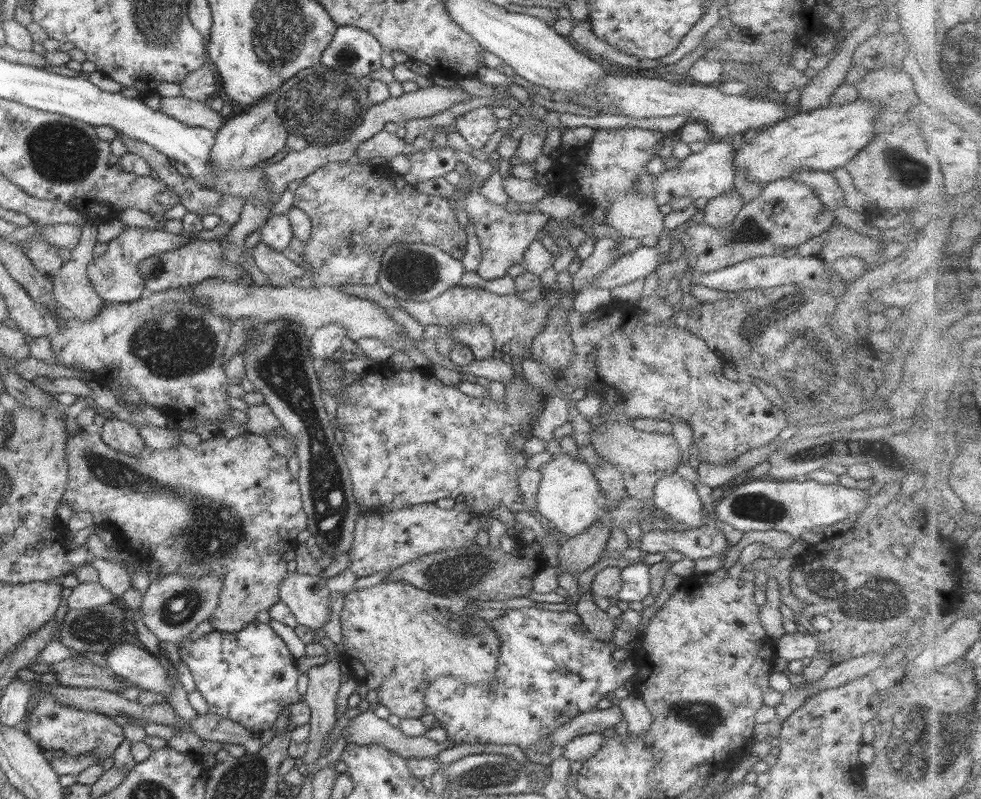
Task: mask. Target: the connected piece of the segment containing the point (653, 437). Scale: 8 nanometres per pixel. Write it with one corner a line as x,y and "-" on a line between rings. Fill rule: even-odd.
630,422
601,423
592,427
590,444
596,456
609,462
620,474
624,481
626,496
633,500
650,500
653,487
662,476
676,473
676,465
681,464
678,445
671,435
638,432

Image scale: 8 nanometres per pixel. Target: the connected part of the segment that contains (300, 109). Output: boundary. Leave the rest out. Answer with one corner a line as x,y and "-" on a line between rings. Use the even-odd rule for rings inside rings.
319,65
295,73
294,76
288,78
279,86
275,113
281,117
283,127
286,128
285,131
287,131
287,134
304,138
308,145
324,147
343,142
361,122
361,117
365,109
371,105
372,102
365,92
365,88
357,82
357,78
353,78
349,74
339,73
334,69
322,68

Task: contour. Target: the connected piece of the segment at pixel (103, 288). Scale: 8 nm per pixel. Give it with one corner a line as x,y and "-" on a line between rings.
185,212
181,218
181,228
181,234
176,235
161,229
149,230
148,228
124,226
123,231
107,243
105,252
101,256
92,257
91,262
88,262
85,268
86,278
93,287
93,291
107,303
131,302
145,295
143,277
139,277
137,264
153,254
177,250
190,240
195,240
193,235
202,229
201,216

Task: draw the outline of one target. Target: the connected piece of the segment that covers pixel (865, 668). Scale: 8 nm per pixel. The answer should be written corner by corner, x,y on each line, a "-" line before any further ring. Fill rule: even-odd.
865,654
851,658
847,662
839,662
829,667
827,672
815,683
809,684
807,696
815,695
823,690
851,682
857,677
865,676
869,671
879,667
884,659
881,654

